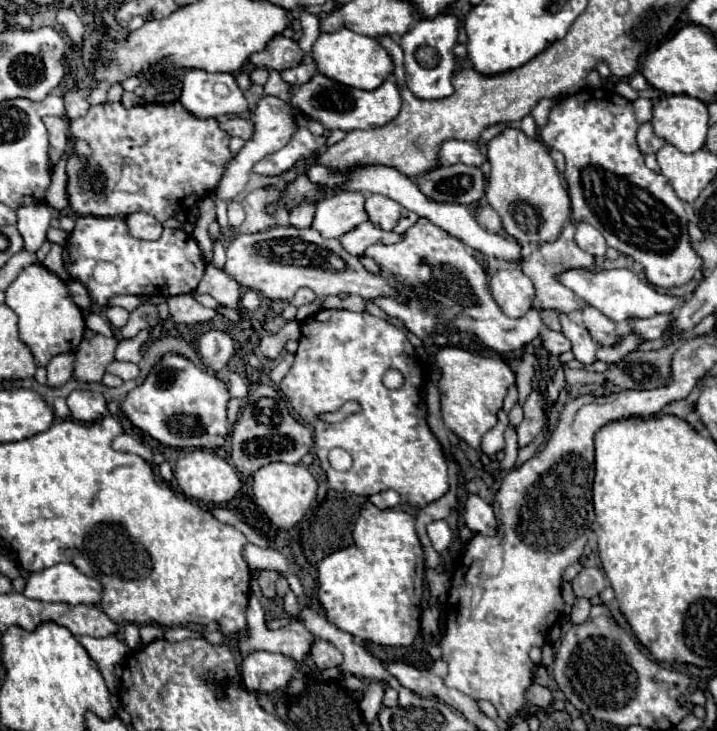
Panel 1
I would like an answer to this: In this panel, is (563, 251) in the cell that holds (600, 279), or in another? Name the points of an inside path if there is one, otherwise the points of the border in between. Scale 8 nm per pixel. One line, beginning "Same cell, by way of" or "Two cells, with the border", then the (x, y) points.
Two cells, with the border (583, 302), (573, 291), (568, 287), (562, 286), (561, 282), (558, 282), (558, 274), (566, 268), (596, 268), (598, 266)

